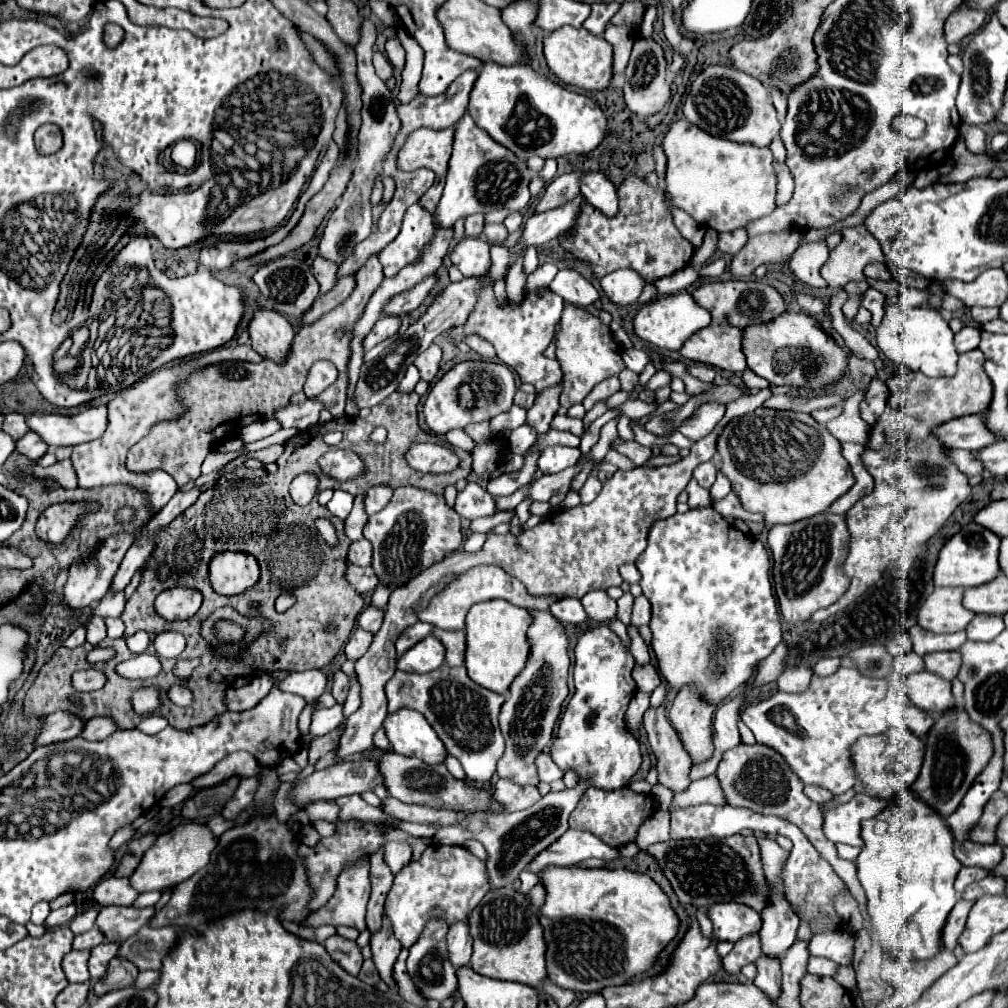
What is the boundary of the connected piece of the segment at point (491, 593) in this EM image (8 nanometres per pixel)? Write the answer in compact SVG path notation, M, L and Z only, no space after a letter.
M482 565L482 567L474 567L470 569L466 575L458 575L458 579L454 579L442 593L438 593L430 605L420 613L420 621L428 621L434 623L438 629L464 629L466 627L466 613L470 611L470 607L474 603L482 603L482 601L490 601L490 599L506 599L512 605L524 607L524 609L542 609L546 611L556 597L532 597L528 595L526 587L522 587L522 583L518 579L510 579L510 575L506 575L506 571L502 571L500 567L494 565Z

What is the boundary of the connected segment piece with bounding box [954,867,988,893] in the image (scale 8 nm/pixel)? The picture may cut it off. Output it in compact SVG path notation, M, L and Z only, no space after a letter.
M962 867L960 873L958 873L958 877L956 877L954 887L956 887L958 893L964 893L964 889L966 889L970 883L974 883L974 881L978 881L978 879L984 879L986 875L988 875L988 871L986 871L986 869L980 869L980 867Z

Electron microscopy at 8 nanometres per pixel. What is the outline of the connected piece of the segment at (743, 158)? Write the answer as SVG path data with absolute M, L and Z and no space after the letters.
M686 119L670 127L662 147L668 157L666 189L672 195L672 203L692 215L700 225L716 231L734 231L774 211L776 175L768 147L740 145L712 137Z

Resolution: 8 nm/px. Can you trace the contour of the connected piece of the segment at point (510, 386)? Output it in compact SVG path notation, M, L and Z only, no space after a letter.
M464 361L454 365L428 393L424 401L424 419L434 435L444 435L450 429L464 429L470 423L492 419L512 407L516 393L514 375L502 363Z

